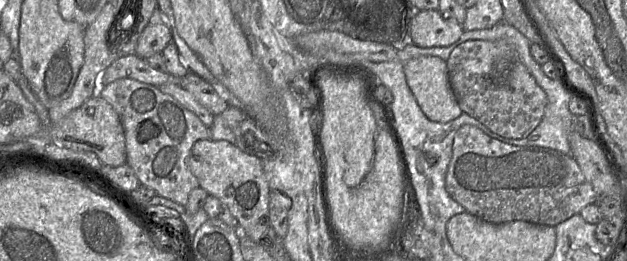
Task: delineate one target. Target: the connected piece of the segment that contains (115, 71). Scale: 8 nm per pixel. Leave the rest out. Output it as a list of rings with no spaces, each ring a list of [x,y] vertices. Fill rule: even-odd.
[[[136,54],[115,59],[100,76],[99,87],[104,87],[118,79],[130,78],[156,87],[167,83],[179,83],[180,78],[167,72],[160,72],[148,65]]]

